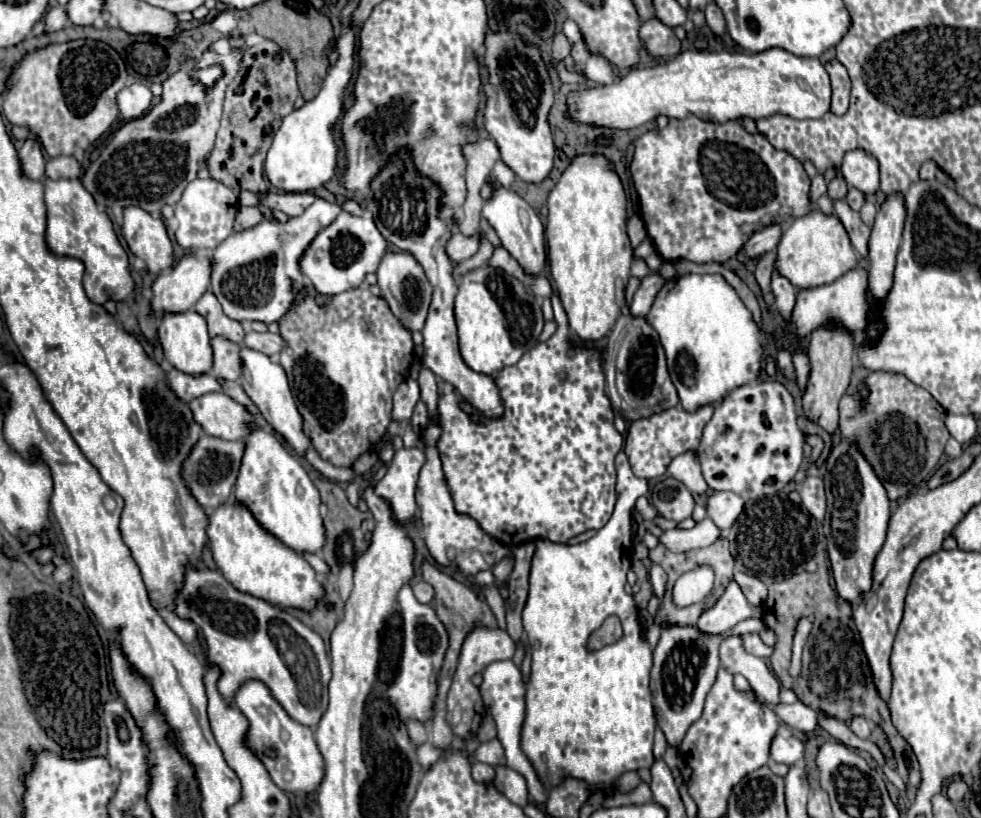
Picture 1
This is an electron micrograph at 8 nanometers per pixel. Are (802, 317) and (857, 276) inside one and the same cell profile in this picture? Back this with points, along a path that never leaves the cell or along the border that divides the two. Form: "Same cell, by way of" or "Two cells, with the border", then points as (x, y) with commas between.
Same cell, by way of (828, 305)

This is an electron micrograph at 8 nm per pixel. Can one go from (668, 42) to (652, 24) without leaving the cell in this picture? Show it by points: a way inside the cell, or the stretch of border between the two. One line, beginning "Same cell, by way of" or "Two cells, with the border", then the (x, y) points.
Same cell, by way of (664, 36)

